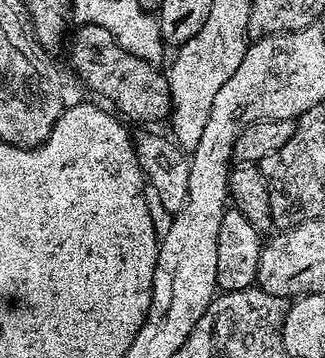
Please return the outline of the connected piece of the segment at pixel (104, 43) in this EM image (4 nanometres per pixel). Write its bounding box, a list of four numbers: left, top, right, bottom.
[69,21,171,124]

